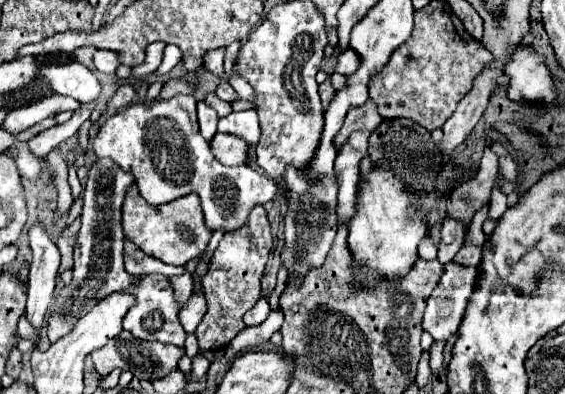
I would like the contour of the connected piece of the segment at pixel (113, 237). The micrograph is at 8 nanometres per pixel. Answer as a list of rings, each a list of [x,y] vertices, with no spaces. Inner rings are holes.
[[[97,159],[89,169],[87,185],[83,189],[83,213],[81,213],[81,231],[75,243],[75,265],[73,279],[69,285],[61,287],[51,303],[47,313],[47,339],[51,343],[65,337],[79,317],[87,315],[103,297],[115,291],[123,291],[135,285],[135,277],[123,269],[123,227],[121,227],[121,205],[127,189],[133,185],[131,173],[119,169],[111,159]]]

